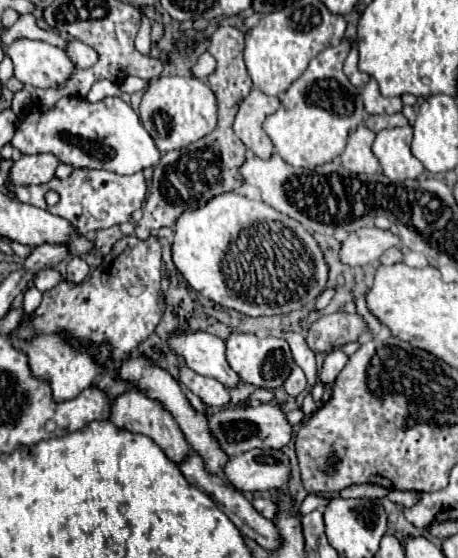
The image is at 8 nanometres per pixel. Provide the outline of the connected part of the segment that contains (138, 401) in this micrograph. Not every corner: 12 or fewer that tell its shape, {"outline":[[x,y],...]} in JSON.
{"outline":[[128,390],[112,402],[110,422],[152,438],[180,462],[190,446],[158,400]]}

